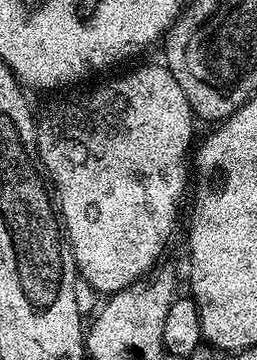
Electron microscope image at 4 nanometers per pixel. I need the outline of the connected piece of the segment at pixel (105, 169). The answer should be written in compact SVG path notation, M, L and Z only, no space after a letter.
M157 63L157 65L140 65L137 69L132 69L129 73L124 73L121 77L116 77L113 81L108 81L105 85L96 85L93 89L88 89L85 93L76 93L73 97L60 97L57 101L52 101L44 110L39 110L38 113L38 124L36 126L36 146L40 152L40 162L44 164L44 172L46 174L47 180L50 182L51 188L54 190L55 200L58 202L58 213L62 218L62 224L66 234L66 240L69 245L72 246L72 257L76 260L76 271L77 274L92 289L97 289L98 292L104 293L103 295L113 295L115 293L123 293L129 287L135 286L136 280L139 277L144 277L152 268L156 265L156 260L164 253L164 248L168 245L168 240L172 237L172 232L176 229L176 212L180 209L180 200L184 197L184 188L189 188L190 185L190 150L193 148L192 145L192 121L194 122L194 114L190 103L186 99L186 95L182 95L182 87L178 87L178 79L174 79L174 75L168 70L167 65L163 63Z

